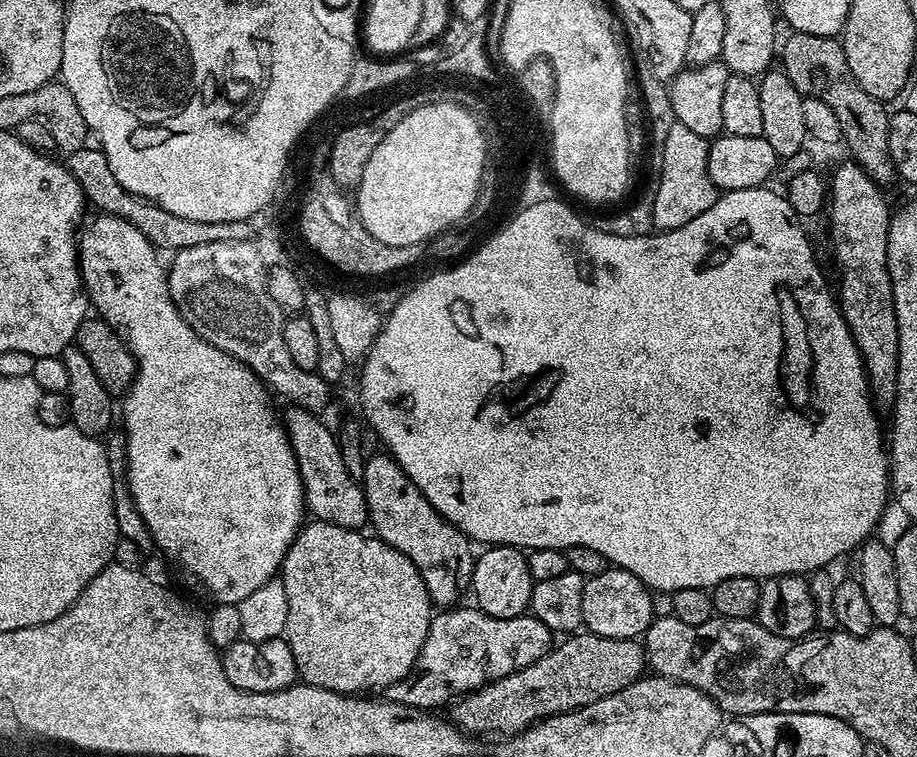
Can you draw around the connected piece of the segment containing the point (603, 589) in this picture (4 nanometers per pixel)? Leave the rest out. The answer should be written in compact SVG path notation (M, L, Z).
M609 566L602 574L589 576L582 590L583 627L602 638L634 640L643 637L652 625L652 595L650 589L641 580L634 578L626 570Z

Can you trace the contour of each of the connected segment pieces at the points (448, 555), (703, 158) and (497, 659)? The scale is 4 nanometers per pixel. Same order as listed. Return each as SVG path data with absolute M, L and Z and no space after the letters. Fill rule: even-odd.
M380 450L377 456L369 455L365 459L362 487L368 500L371 531L414 562L426 582L433 605L455 605L456 571L460 568L460 552L470 547L468 537L436 513L424 493L414 486L412 479L397 466L387 451Z
M679 122L672 127L670 134L666 134L663 165L657 179L660 181L656 184L656 196L651 197L653 222L657 229L669 232L686 226L686 222L694 222L698 214L706 214L706 210L714 206L718 189L708 173L708 145L705 137L694 134L694 130Z
M475 606L460 607L440 610L433 615L430 630L426 634L426 642L418 654L416 665L412 667L411 673L386 689L387 699L392 703L405 704L407 708L413 710L436 710L439 704L451 705L454 698L476 692L494 680L505 680L510 674L538 662L553 647L554 633L534 615L494 618L487 616Z

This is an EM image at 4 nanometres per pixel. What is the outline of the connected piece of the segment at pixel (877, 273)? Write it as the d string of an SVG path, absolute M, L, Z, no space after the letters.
M847 163L837 166L832 180L830 176L830 207L826 212L832 219L832 248L840 263L838 303L860 351L862 372L873 401L891 406L896 397L898 374L898 318L894 318L886 254L890 207L880 193L883 192L881 185L866 174L864 167Z

